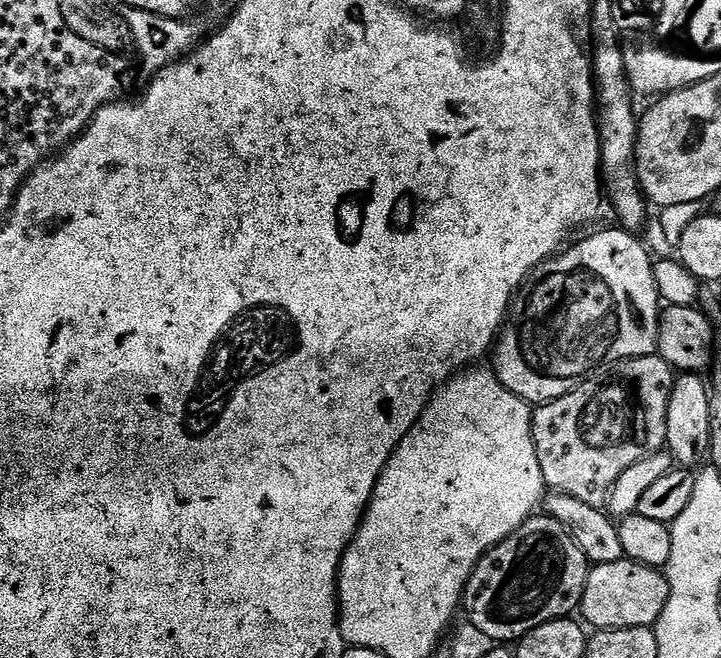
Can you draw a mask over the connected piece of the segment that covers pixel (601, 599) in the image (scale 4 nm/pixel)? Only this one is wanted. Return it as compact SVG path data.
M627 558L613 564L595 565L588 573L588 581L584 587L584 597L580 600L578 609L585 625L596 630L606 628L646 628L655 625L656 620L662 614L662 610L668 601L668 578L663 571L655 568L647 568L641 564L635 564Z

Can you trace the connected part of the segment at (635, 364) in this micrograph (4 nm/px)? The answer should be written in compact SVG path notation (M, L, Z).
M659 354L654 356L639 356L633 360L619 360L611 368L591 377L590 385L592 384L592 387L589 388L586 398L580 396L581 393L579 391L568 392L566 396L557 400L551 400L549 404L539 405L530 416L530 434L534 438L534 446L536 447L536 466L542 470L545 485L552 492L565 492L566 494L570 494L570 498L578 498L578 502L586 502L590 506L600 508L607 501L609 494L612 493L614 482L618 482L618 478L622 478L622 473L628 467L642 462L647 456L655 456L657 452L661 451L667 445L666 410L670 406L670 394L672 393L673 383L674 369Z

